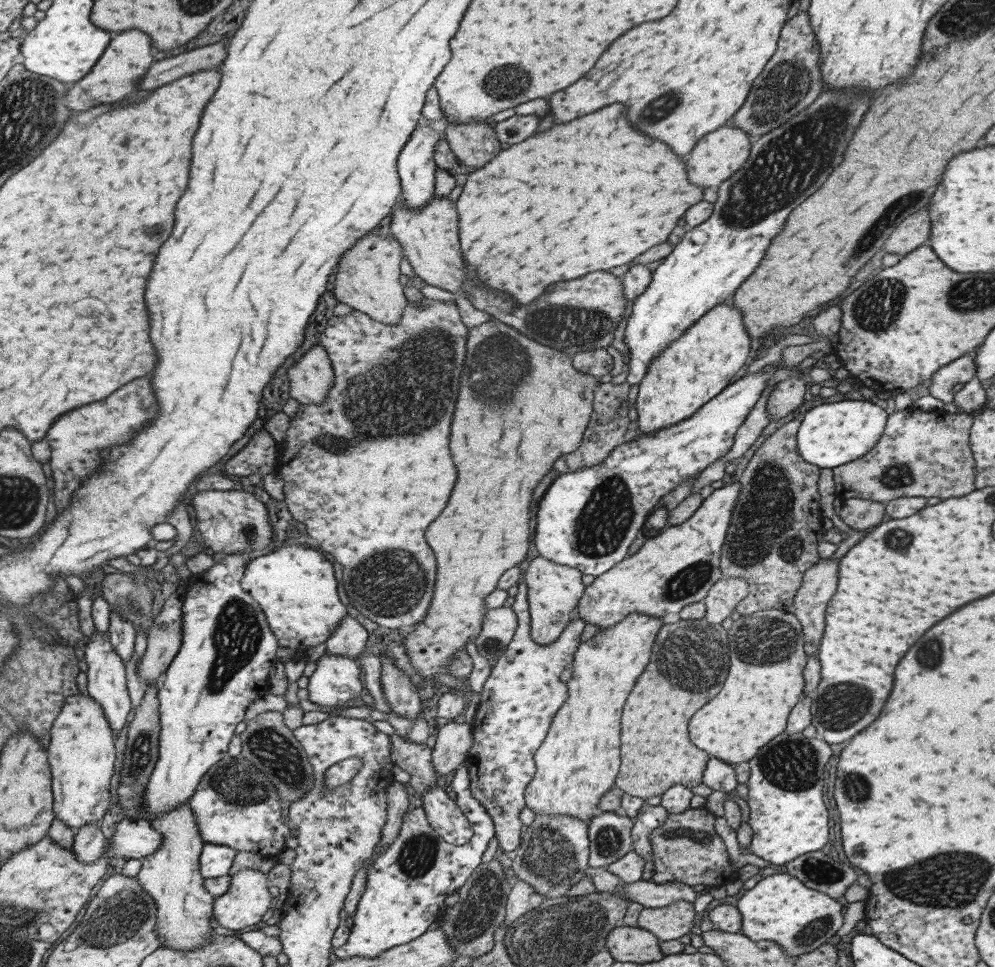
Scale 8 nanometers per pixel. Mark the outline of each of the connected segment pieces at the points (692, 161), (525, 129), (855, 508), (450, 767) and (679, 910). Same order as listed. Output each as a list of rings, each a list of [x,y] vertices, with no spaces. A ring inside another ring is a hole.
[[[728,123],[722,128],[717,128],[708,136],[700,138],[698,144],[692,148],[690,152],[692,156],[688,156],[686,160],[686,168],[690,170],[688,178],[692,180],[692,184],[704,186],[704,188],[719,186],[739,168],[742,168],[742,165],[748,160],[753,143],[754,141],[744,129],[728,126]]]
[[[515,114],[501,122],[492,124],[500,143],[516,144],[516,142],[530,138],[536,132],[541,119],[538,115]]]
[[[854,497],[843,501],[839,516],[844,524],[858,531],[878,526],[884,518],[884,503]]]
[[[447,723],[436,731],[436,746],[431,753],[432,768],[436,776],[457,770],[467,759],[473,747],[473,730],[470,723]]]
[[[685,900],[662,908],[644,907],[639,915],[637,927],[651,932],[660,941],[676,940],[690,933],[696,915],[694,905]]]

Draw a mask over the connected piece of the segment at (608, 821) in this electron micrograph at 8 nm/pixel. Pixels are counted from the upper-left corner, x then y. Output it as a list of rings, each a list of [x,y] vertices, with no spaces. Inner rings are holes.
[[[604,812],[604,814],[596,816],[596,818],[592,818],[590,826],[587,828],[590,851],[588,866],[608,866],[608,864],[616,862],[627,852],[632,851],[634,846],[632,828],[634,828],[634,820],[620,812]]]

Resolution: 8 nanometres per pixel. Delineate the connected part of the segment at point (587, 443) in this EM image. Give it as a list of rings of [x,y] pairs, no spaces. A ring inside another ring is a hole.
[[[611,381],[599,383],[595,390],[594,410],[589,420],[588,426],[584,431],[580,446],[572,454],[560,456],[554,462],[554,472],[574,472],[576,469],[591,467],[602,462],[614,447],[620,446],[624,442],[624,434],[630,424],[628,391],[629,384],[625,381],[621,384],[613,384]]]

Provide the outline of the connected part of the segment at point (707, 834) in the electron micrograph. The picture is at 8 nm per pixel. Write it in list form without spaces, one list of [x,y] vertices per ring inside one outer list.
[[[706,807],[682,814],[669,813],[666,822],[650,832],[649,839],[654,863],[651,881],[656,884],[680,882],[690,887],[702,884],[711,888],[739,879],[739,871],[732,868],[724,841],[714,831],[714,814]]]

